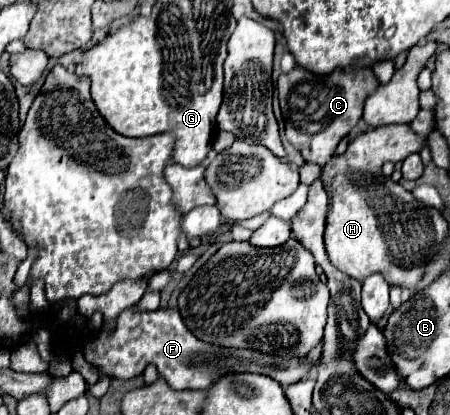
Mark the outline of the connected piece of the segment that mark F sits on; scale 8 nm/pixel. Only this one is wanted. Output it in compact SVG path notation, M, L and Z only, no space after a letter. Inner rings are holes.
M136 306L124 310L116 320L116 332L112 336L106 336L104 330L100 330L94 338L96 350L84 348L84 356L92 360L96 366L100 366L108 376L114 378L134 378L144 372L148 364L156 364L160 376L166 378L166 382L174 390L204 390L212 384L212 380L224 376L224 374L236 374L236 372L256 372L270 376L278 380L280 384L292 384L306 376L304 362L288 360L284 362L288 368L280 368L280 360L274 360L262 352L256 350L234 350L234 348L220 348L214 344L206 344L198 340L182 322L180 314L176 310L164 310L158 308L154 312L142 312ZM282 370L292 370L286 376ZM284 376L282 380L278 378Z

